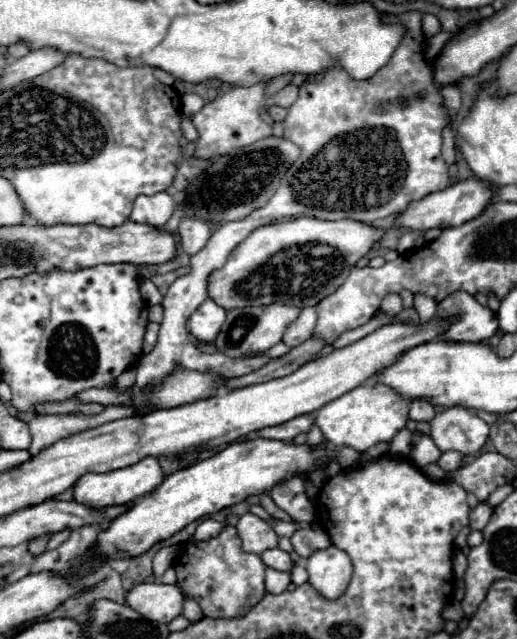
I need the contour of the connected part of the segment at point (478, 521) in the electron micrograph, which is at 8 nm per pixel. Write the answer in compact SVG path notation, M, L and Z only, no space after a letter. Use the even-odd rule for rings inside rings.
M480 503L478 507L470 509L470 527L478 529L478 531L484 529L484 525L490 519L490 515L492 515L492 507L488 503Z

